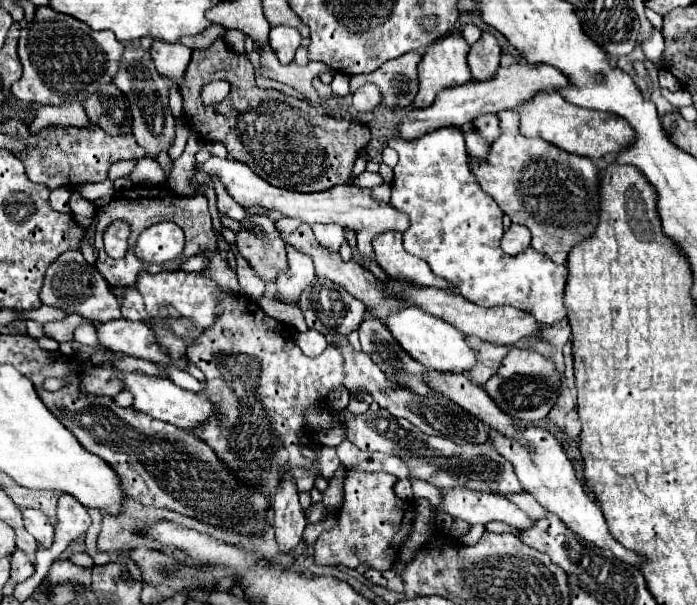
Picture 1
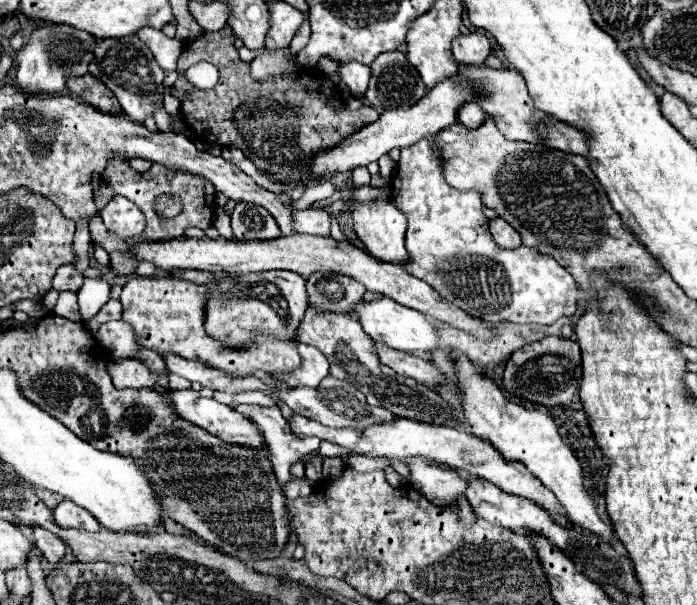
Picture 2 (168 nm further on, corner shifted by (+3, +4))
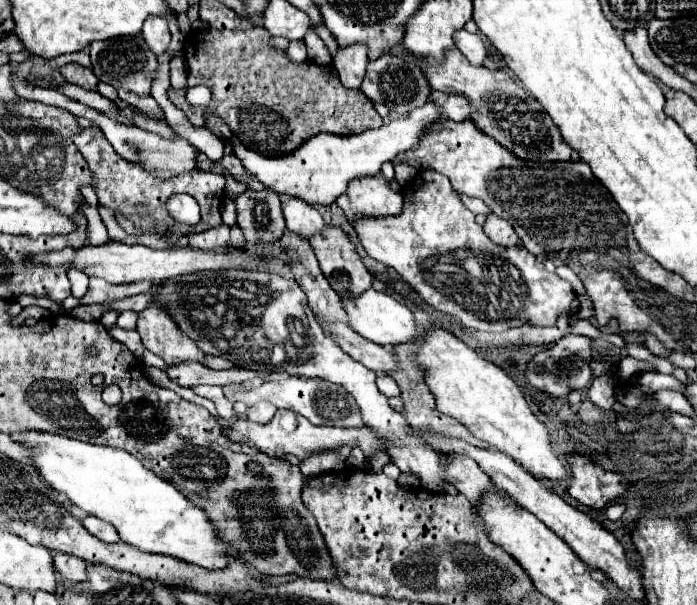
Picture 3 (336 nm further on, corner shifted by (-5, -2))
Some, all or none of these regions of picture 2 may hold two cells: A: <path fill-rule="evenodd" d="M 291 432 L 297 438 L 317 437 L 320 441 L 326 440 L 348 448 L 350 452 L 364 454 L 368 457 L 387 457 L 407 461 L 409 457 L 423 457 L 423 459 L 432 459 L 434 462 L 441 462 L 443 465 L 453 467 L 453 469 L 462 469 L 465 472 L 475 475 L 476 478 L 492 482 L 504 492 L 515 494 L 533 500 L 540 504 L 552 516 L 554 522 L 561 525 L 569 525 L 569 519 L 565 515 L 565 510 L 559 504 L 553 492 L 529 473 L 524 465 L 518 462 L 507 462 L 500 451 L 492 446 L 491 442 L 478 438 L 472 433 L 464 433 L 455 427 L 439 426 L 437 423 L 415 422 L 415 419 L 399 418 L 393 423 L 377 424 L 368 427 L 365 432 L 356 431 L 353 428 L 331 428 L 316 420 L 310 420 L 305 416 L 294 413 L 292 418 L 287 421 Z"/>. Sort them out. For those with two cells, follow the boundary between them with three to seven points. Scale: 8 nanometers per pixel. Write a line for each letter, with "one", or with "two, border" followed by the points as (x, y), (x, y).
A: one

